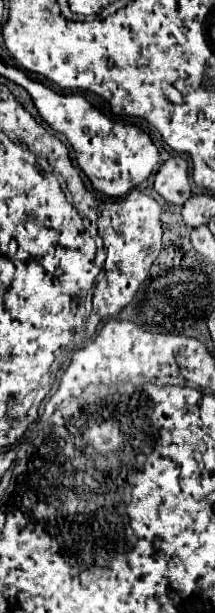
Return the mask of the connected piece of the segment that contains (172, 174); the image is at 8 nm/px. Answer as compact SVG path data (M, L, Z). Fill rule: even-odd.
M170 157L154 177L154 189L172 205L184 205L188 201L188 163L182 157Z

